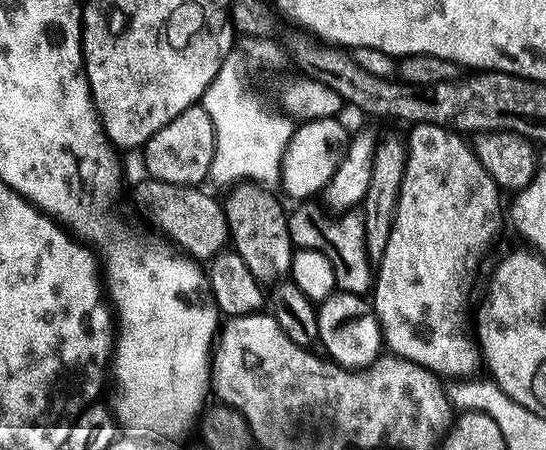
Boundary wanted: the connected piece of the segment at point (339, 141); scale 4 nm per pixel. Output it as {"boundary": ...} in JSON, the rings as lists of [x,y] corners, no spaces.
{"boundary":[[[338,117],[304,121],[291,132],[280,172],[280,186],[288,196],[306,199],[309,193],[321,194],[330,184],[348,142],[348,130],[340,122]]]}

